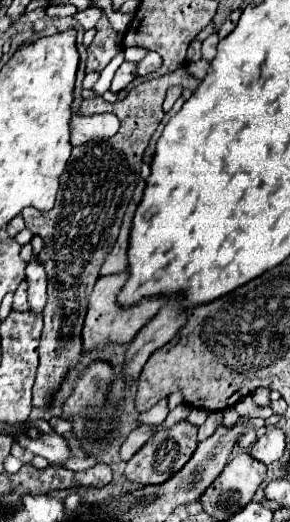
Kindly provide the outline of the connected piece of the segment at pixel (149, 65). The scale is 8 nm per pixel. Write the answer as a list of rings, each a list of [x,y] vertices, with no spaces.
[[[148,52],[140,62],[138,62],[138,70],[136,70],[136,76],[146,76],[146,74],[152,74],[154,70],[158,70],[158,64],[162,64],[158,60],[158,54],[156,52]]]

